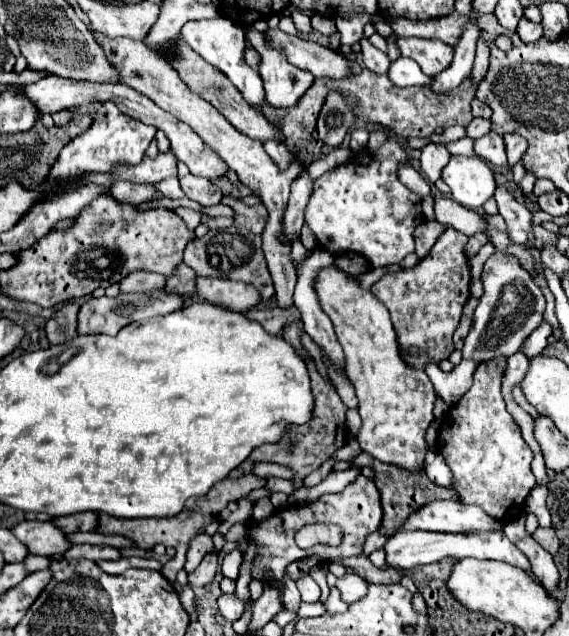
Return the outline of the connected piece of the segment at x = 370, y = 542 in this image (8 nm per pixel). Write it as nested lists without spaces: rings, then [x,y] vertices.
[[[375,531],[373,535],[369,535],[369,537],[367,537],[367,541],[365,541],[365,545],[363,545],[363,555],[371,555],[371,551],[381,549],[381,547],[385,545],[385,541],[387,541],[387,539],[389,539],[389,537],[379,535],[377,531]]]

